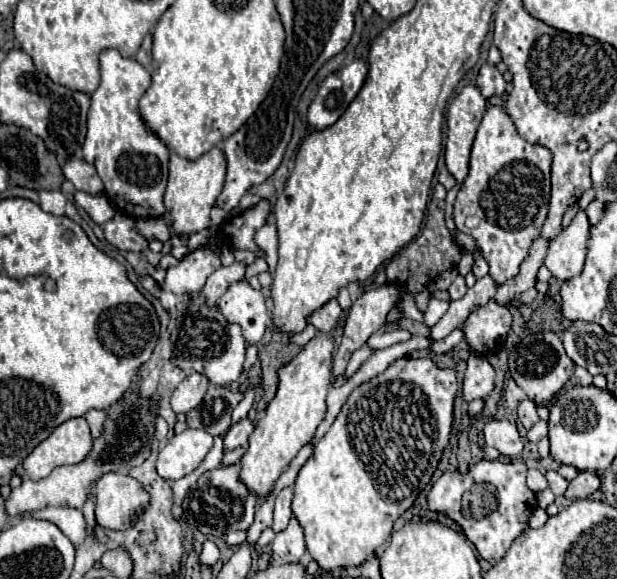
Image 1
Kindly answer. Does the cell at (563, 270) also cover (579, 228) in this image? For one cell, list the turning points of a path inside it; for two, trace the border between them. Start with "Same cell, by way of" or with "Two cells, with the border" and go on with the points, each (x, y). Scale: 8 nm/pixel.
Same cell, by way of (557, 265)

